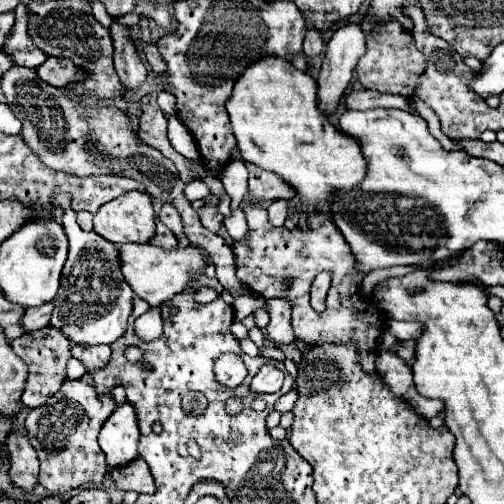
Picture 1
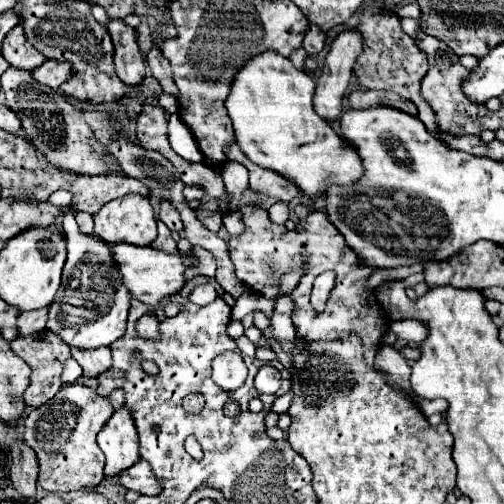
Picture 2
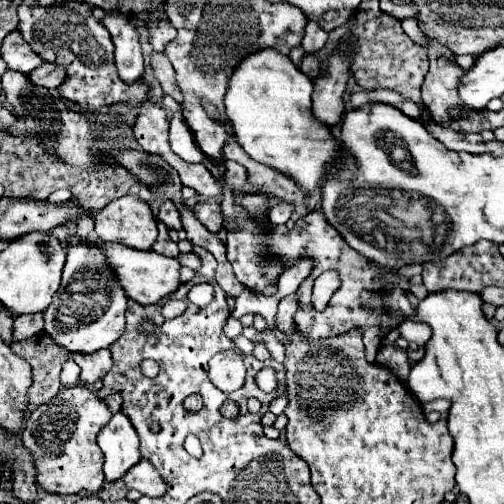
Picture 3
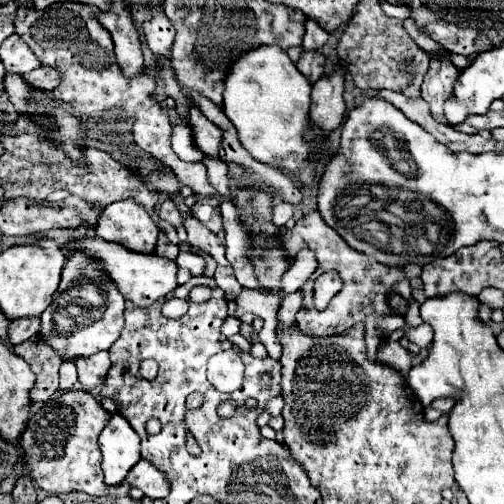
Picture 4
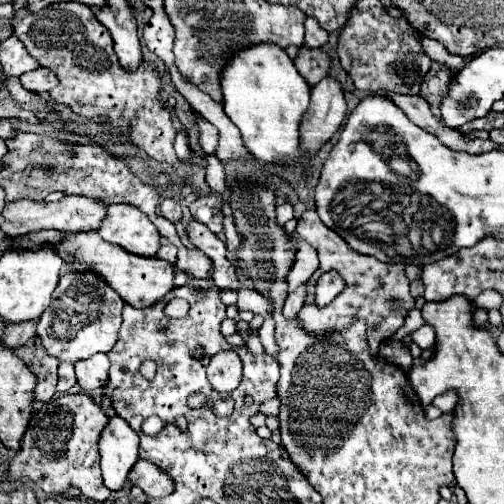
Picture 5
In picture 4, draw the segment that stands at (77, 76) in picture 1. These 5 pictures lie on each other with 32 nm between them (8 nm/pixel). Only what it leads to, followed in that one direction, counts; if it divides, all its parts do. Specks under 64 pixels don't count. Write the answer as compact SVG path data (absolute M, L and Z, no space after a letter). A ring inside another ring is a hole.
M40 66L24 76L24 80L40 90L54 90L60 84L60 72L52 66Z

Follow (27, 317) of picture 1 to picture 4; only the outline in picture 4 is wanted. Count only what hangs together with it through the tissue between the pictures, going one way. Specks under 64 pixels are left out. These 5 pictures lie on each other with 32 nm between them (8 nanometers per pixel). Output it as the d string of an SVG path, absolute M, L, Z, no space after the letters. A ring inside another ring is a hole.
M30 316L30 318L20 318L20 320L12 320L8 336L12 344L20 344L32 336L36 336L40 332L40 316Z

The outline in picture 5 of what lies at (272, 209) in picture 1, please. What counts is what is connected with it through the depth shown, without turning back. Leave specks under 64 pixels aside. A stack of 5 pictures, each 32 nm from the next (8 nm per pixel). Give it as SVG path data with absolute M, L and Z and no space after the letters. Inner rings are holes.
M284 202L284 204L278 204L276 206L276 222L280 224L280 226L284 226L288 220L292 220L294 218L294 208L292 208L292 204L290 202Z

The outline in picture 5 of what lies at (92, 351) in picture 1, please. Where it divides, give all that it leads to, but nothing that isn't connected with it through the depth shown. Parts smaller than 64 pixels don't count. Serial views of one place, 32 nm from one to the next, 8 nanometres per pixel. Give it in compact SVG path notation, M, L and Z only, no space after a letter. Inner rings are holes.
M100 352L88 360L76 362L76 378L78 378L78 384L82 386L82 390L90 392L90 390L106 386L108 368L110 368L110 360L104 352Z

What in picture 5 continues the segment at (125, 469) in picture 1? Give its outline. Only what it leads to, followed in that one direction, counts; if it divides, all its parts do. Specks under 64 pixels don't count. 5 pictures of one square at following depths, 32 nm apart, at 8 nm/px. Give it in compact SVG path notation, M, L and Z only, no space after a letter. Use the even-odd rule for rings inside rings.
M138 460L128 474L128 480L132 486L142 488L148 498L164 498L172 492L170 476L148 460Z

